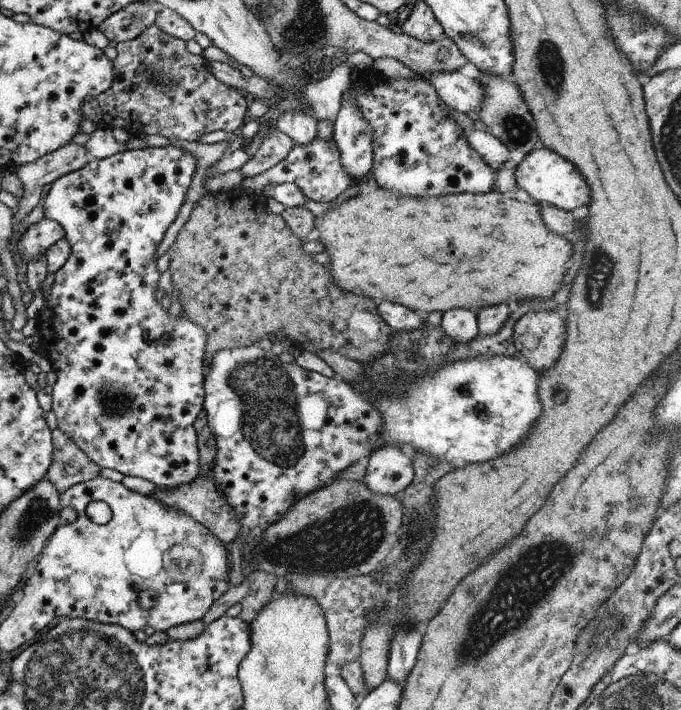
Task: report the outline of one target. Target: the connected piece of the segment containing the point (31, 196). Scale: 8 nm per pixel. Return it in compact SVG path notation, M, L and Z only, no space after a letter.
M69 142L33 162L13 167L12 171L23 186L23 196L14 207L15 220L23 220L37 206L45 184L51 184L60 176L79 170L87 163L85 148Z

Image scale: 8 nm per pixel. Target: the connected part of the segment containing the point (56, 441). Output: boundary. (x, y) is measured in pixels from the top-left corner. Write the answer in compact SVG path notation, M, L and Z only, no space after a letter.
M59 429L51 431L53 460L47 469L46 479L62 493L70 486L99 477L99 466L91 462L67 434Z

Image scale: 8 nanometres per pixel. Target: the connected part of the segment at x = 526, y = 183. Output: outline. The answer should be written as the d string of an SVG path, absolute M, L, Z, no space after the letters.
M546 149L531 150L516 164L514 179L518 188L525 190L530 199L537 204L547 204L563 210L573 210L587 204L587 186L583 178L573 170L569 160L559 158L556 152Z

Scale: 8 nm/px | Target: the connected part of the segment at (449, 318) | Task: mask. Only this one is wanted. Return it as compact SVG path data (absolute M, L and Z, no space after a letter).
M447 310L441 315L439 326L443 336L453 338L455 342L467 344L477 335L476 314L471 310Z

